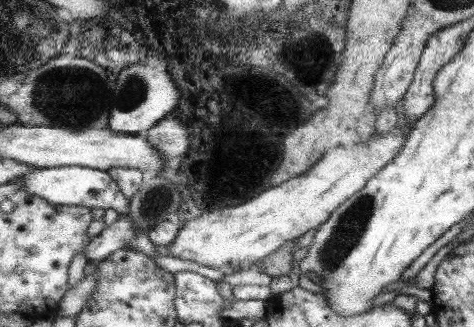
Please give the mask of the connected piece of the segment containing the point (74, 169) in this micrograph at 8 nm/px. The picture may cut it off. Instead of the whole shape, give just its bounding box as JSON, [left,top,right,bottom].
[19,166,129,215]

